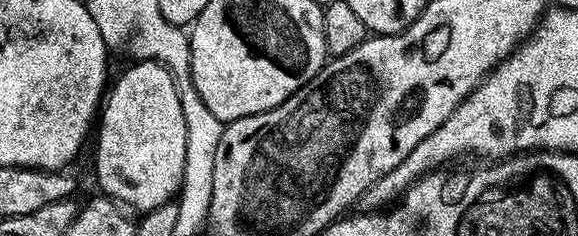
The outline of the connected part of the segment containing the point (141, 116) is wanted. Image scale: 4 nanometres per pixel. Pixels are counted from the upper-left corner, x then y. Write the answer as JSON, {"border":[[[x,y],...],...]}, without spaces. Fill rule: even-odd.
{"border":[[[137,61],[129,66],[116,82],[111,82],[98,117],[96,181],[107,196],[129,210],[147,211],[179,194],[186,163],[186,119],[182,119],[182,103],[178,103],[178,91],[168,68],[159,61]]]}

